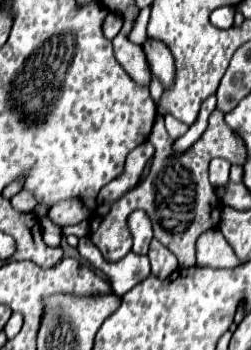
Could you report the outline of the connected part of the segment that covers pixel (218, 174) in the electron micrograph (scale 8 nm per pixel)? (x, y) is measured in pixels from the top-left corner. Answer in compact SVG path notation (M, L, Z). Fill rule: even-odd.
M217 157L211 161L208 173L209 181L213 187L221 187L229 181L229 167L231 167L231 163L227 159Z

